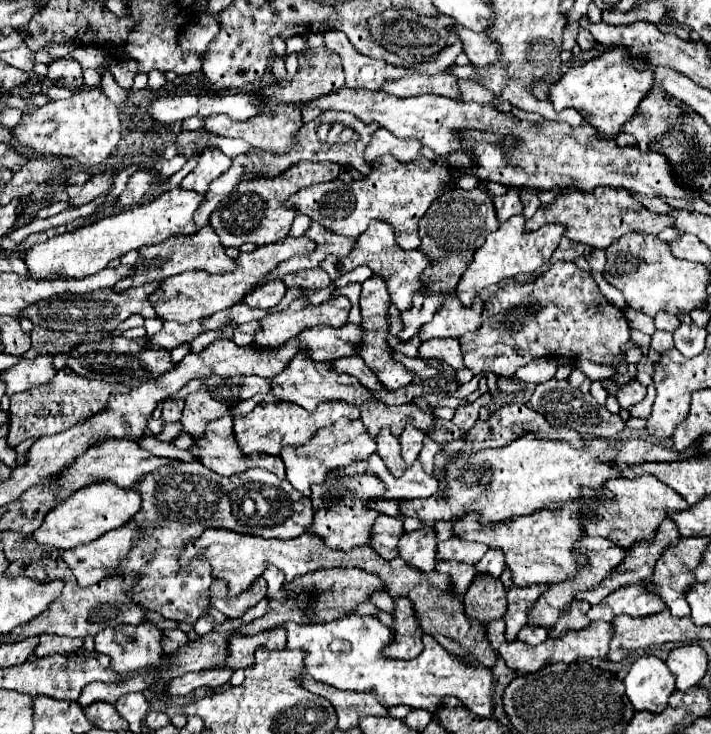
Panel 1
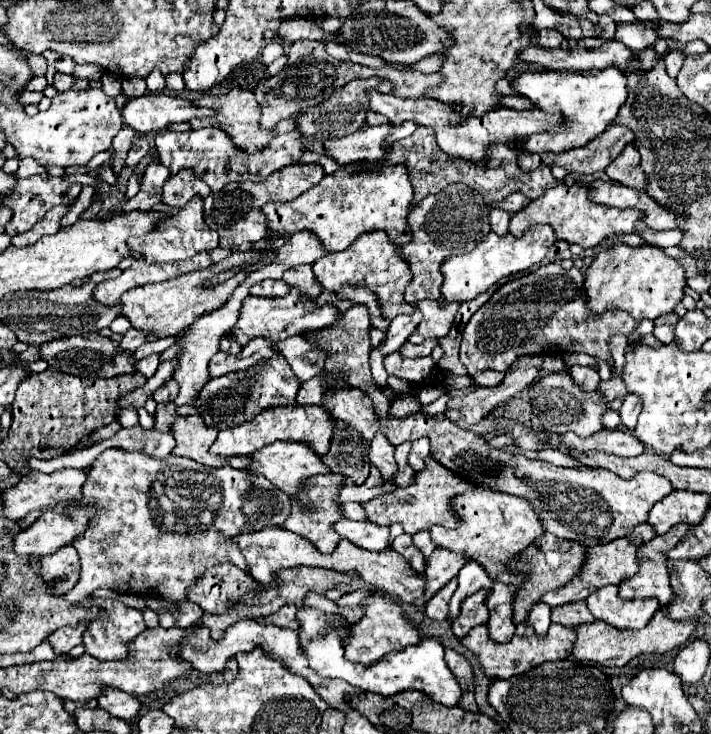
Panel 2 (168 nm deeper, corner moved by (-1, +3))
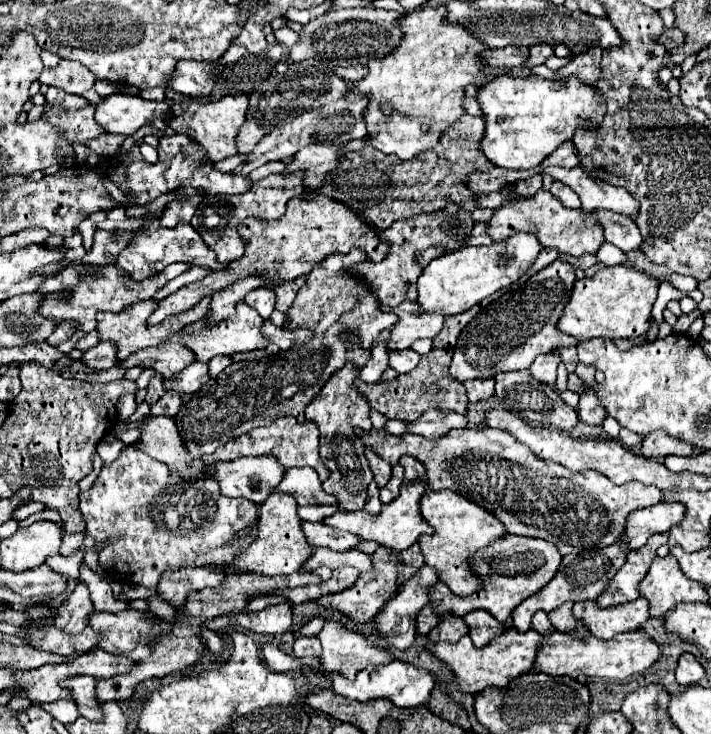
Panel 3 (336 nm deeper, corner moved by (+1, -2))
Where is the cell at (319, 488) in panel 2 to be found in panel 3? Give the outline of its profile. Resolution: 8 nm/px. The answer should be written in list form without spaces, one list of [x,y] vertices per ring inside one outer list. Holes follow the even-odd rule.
[[[272,493],[258,511],[258,537],[250,543],[246,551],[238,555],[234,561],[244,571],[256,571],[262,575],[292,575],[300,571],[306,559],[310,559],[312,549],[302,535],[302,519],[298,517],[298,503],[294,503],[294,495]]]

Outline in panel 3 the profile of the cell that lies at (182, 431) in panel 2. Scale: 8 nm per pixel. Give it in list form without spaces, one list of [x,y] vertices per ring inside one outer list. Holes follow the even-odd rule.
[[[150,417],[142,423],[140,449],[172,469],[178,469],[186,477],[210,475],[210,469],[202,459],[192,459],[172,417]]]

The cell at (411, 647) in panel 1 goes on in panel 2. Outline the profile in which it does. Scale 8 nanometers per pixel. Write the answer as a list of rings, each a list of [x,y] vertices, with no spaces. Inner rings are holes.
[[[374,594],[368,596],[364,602],[364,616],[362,620],[354,622],[348,628],[348,636],[344,638],[344,650],[346,650],[346,658],[350,662],[360,662],[364,666],[370,666],[372,662],[378,662],[384,654],[394,652],[394,650],[404,650],[406,646],[418,644],[420,642],[420,632],[418,628],[408,622],[402,614],[402,608],[394,602],[390,602],[388,598]]]

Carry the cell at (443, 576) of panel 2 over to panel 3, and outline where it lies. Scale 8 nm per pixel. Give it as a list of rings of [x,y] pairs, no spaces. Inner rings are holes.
[[[424,565],[400,587],[398,595],[384,605],[378,615],[378,633],[388,639],[390,647],[406,649],[414,643],[418,611],[428,603],[428,593],[438,581],[434,567]]]

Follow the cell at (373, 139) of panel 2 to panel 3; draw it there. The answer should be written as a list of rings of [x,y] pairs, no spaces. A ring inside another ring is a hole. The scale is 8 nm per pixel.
[[[306,145],[294,155],[294,161],[286,167],[286,171],[306,171],[304,185],[316,189],[316,181],[322,183],[334,171],[334,167],[338,167],[338,155],[344,153],[340,153],[340,149],[334,145]]]

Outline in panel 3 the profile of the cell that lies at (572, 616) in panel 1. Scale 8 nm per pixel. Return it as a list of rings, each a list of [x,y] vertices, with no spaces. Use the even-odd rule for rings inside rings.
[[[564,603],[562,607],[558,607],[558,609],[554,609],[552,613],[548,613],[550,623],[554,625],[556,631],[574,633],[576,637],[586,637],[586,635],[588,635],[588,627],[586,627],[582,621],[574,619],[572,605],[574,605],[574,603]]]

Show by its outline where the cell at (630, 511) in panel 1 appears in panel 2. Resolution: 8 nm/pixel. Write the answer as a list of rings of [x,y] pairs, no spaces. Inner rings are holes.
[[[344,390],[344,394],[332,394],[332,398],[324,398],[324,406],[326,410],[330,410],[330,414],[336,414],[338,420],[344,420],[348,426],[362,432],[366,440],[370,440],[378,430],[386,432],[386,428],[392,428],[388,430],[392,434],[386,434],[386,438],[394,446],[418,440],[422,436],[430,438],[430,452],[436,462],[440,462],[466,482],[476,482],[492,492],[504,492],[528,500],[546,532],[552,532],[564,540],[580,542],[582,546],[596,546],[630,534],[636,524],[646,522],[648,510],[674,490],[664,476],[654,472],[640,472],[632,480],[622,480],[620,476],[604,468],[560,468],[542,460],[528,460],[526,456],[508,454],[490,446],[480,434],[448,422],[444,414],[380,418],[374,414],[372,400],[360,394],[360,390]]]

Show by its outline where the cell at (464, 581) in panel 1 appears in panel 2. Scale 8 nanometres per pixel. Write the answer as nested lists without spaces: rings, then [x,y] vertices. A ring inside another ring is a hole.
[[[452,580],[452,582],[448,582],[442,590],[438,590],[438,592],[428,600],[424,614],[426,614],[428,618],[432,618],[432,620],[438,620],[438,622],[448,620],[448,602],[450,602],[452,594],[456,592],[456,586],[458,586],[458,582]]]

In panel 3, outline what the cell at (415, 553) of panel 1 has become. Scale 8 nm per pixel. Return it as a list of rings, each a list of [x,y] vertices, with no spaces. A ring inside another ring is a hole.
[[[380,547],[372,557],[374,557],[372,559],[374,561],[374,573],[364,573],[358,577],[354,587],[342,591],[342,593],[320,597],[318,601],[324,607],[334,607],[338,611],[344,611],[346,615],[354,617],[358,623],[364,623],[364,621],[376,617],[382,611],[382,607],[392,599],[392,595],[398,593],[398,589],[400,589],[398,587],[398,563],[400,563],[400,559],[398,559],[398,553],[390,551],[388,547]]]

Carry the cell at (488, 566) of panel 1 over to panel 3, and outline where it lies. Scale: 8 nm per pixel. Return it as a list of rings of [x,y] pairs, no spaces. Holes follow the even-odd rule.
[[[394,659],[387,665],[380,665],[375,669],[364,669],[356,675],[354,681],[344,679],[340,673],[330,673],[332,679],[332,689],[338,695],[344,695],[348,699],[356,699],[356,701],[370,701],[370,699],[378,699],[378,697],[386,697],[394,703],[398,703],[398,707],[422,707],[428,705],[432,687],[434,687],[434,673],[416,667],[412,663]]]

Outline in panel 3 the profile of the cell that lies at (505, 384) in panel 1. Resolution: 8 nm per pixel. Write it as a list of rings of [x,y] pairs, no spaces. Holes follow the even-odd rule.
[[[472,379],[472,381],[466,381],[464,387],[470,403],[478,403],[494,395],[494,379]]]

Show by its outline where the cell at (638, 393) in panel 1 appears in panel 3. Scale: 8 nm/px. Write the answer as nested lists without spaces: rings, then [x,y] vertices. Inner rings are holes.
[[[594,389],[582,391],[576,411],[580,415],[580,421],[588,425],[602,425],[602,421],[606,419],[606,411],[602,411],[602,403],[598,403],[598,395],[594,395]]]

